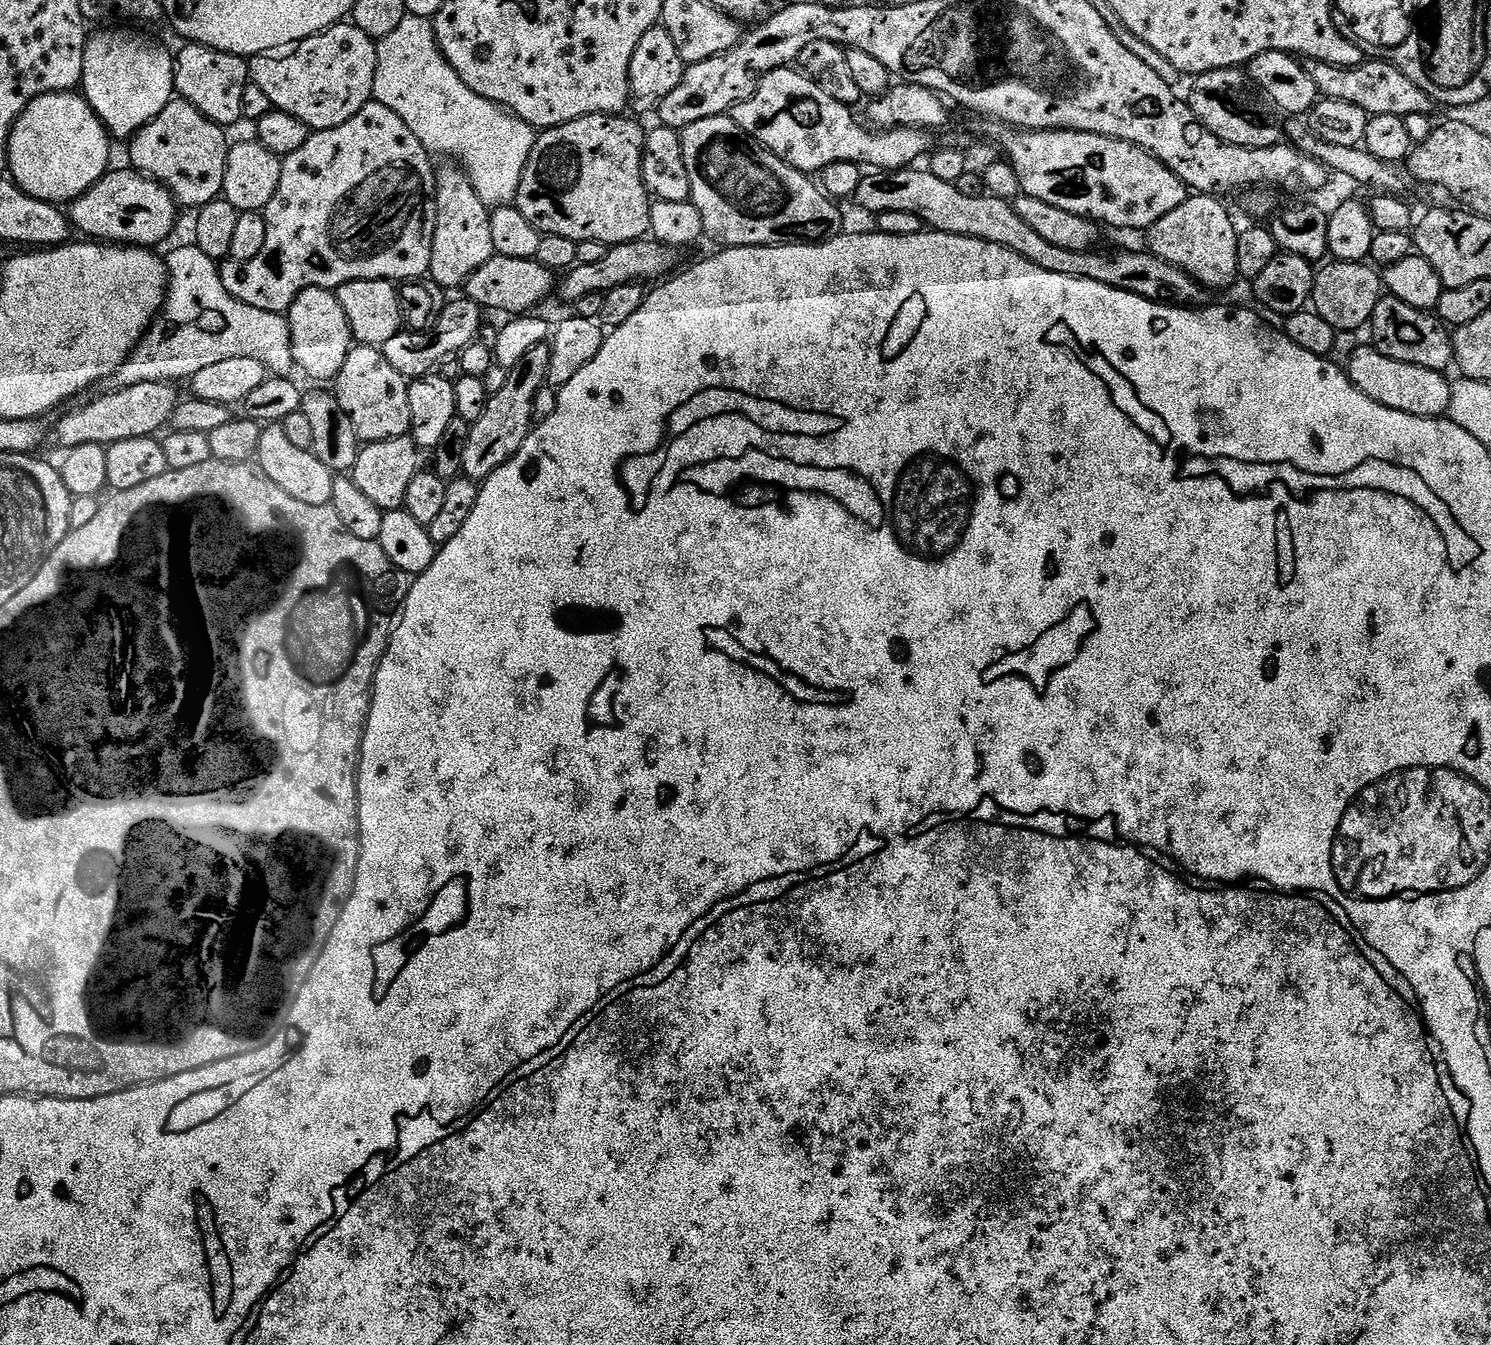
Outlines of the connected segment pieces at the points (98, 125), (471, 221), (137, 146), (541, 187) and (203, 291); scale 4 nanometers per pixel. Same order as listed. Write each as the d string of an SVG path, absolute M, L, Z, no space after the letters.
M51 92L30 102L12 124L6 172L26 195L64 206L86 194L109 171L108 140L108 129L83 95Z
M459 166L440 168L436 174L436 229L430 258L431 283L451 290L467 285L468 279L476 273L495 253L494 237L490 235L492 218L490 209L474 190L467 172Z
M174 98L127 145L131 167L167 188L181 209L199 210L223 193L230 139L221 125L206 118L188 100Z
M624 114L583 116L537 135L515 202L515 207L519 208L526 222L530 222L537 232L577 242L593 240L609 246L642 240L649 235L653 201L642 174L646 132L626 117Z
M195 246L176 248L166 256L166 293L164 313L156 325L149 327L140 338L135 350L128 356L128 361L121 366L118 373L119 383L125 388L149 384L150 382L187 381L197 376L202 370L226 362L230 358L254 358L262 362L272 376L293 375L296 363L290 338L290 326L287 319L279 312L258 310L254 306L246 306L238 298L234 298L226 290L220 277L217 261L206 258L202 250Z

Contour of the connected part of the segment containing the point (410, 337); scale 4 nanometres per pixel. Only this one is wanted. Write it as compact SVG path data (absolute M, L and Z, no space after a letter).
M461 298L453 302L445 303L444 310L441 312L435 324L427 331L413 332L411 330L401 331L399 336L390 338L382 346L382 351L386 362L398 370L406 378L417 376L427 376L433 371L435 364L443 362L447 356L455 357L457 354L469 348L471 344L477 343L480 332L480 315L482 309L473 300Z

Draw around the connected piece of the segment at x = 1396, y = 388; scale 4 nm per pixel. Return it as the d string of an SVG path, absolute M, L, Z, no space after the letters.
M1374 346L1354 351L1346 371L1352 385L1359 392L1366 394L1366 398L1370 398L1390 410L1435 420L1443 417L1450 406L1453 381L1447 380L1443 371L1414 366L1410 362L1398 362L1394 358L1382 354Z

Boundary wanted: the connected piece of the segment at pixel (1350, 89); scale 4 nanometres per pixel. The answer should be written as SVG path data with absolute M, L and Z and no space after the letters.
M1368 58L1365 59L1363 64L1359 64L1353 68L1339 68L1321 60L1308 60L1306 67L1308 73L1314 78L1314 86L1317 93L1325 100L1341 100L1342 102L1350 102L1353 106L1362 106L1362 110L1366 110L1369 116L1394 114L1395 116L1407 117L1424 112L1427 114L1431 113L1431 108L1434 108L1432 99L1422 90L1418 90L1418 86L1414 86L1414 82L1410 82L1410 78L1406 78L1406 74L1402 74L1402 70L1398 70L1395 64L1389 62L1387 59L1384 60L1372 60L1372 58Z

